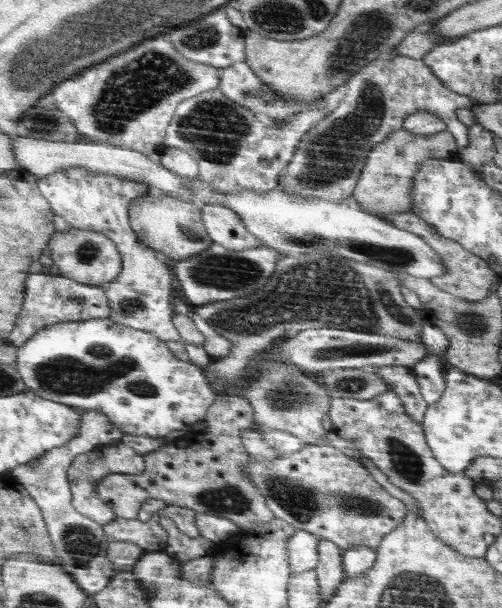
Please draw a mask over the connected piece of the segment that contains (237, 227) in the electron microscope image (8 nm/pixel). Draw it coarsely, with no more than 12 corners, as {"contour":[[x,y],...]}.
{"contour":[[220,204],[201,211],[213,243],[232,251],[260,246],[236,211]]}

